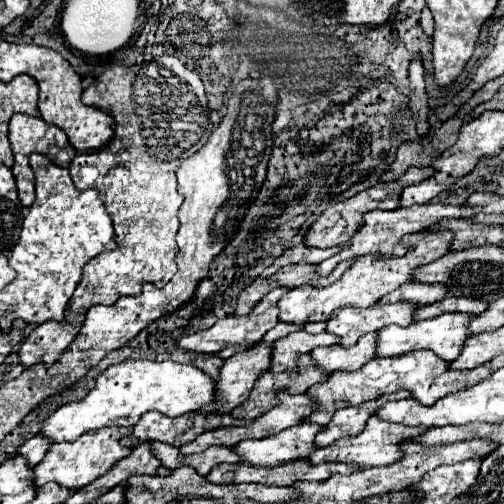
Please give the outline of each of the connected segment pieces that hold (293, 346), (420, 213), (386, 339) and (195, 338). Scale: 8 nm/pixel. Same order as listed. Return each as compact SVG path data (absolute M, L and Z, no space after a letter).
M298 331L298 333L290 333L284 339L278 339L274 343L274 357L272 357L272 373L278 371L296 371L298 369L298 355L302 353L310 353L316 347L328 347L328 345L336 345L338 343L338 335L332 335L328 331L318 333L318 335L310 335L306 331Z
M426 203L426 205L410 205L410 207L400 207L396 211L370 211L364 215L366 225L360 227L360 231L352 237L352 243L348 247L344 247L340 253L336 253L334 257L322 261L318 265L318 273L320 275L328 275L340 261L346 261L350 257L358 257L358 255L404 255L406 247L402 245L402 237L408 233L418 233L426 227L432 227L436 223L440 223L442 219L452 219L452 217L474 217L478 211L474 211L474 207L466 207L466 205L442 205L442 203Z
M444 313L444 315L428 319L428 321L416 321L408 327L390 325L390 327L378 331L376 353L378 353L378 357L394 357L394 355L404 355L404 353L418 351L418 349L430 349L440 359L454 361L462 351L462 343L466 343L466 339L472 335L470 331L466 331L466 323L470 323L470 319L472 319L470 315L462 315L462 313Z
M274 289L270 291L248 315L242 315L242 317L236 317L236 315L230 315L230 317L224 317L220 321L216 321L214 327L206 329L206 331L196 331L192 335L186 335L178 341L178 345L182 349L190 349L190 351L198 351L198 353L218 353L222 351L224 347L228 345L246 345L246 347L252 347L256 343L262 341L262 337L278 323L278 299L286 293L286 289Z

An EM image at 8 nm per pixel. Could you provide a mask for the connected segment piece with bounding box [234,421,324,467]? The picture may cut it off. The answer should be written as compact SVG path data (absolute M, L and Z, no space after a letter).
M300 423L290 429L284 429L272 437L264 439L250 439L240 441L234 451L242 457L242 463L250 465L262 465L262 467L278 467L282 463L308 459L310 453L314 453L316 443L314 437L324 427L316 423Z

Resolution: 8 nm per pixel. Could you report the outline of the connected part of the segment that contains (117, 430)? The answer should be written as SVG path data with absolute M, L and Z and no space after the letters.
M104 427L102 431L88 431L82 435L82 439L76 441L66 441L66 443L54 443L54 447L44 455L44 459L34 467L34 483L38 487L46 485L48 481L54 481L62 487L84 487L90 485L94 479L100 475L108 473L118 459L124 459L130 455L130 447L122 447L120 439L128 433L124 427Z

